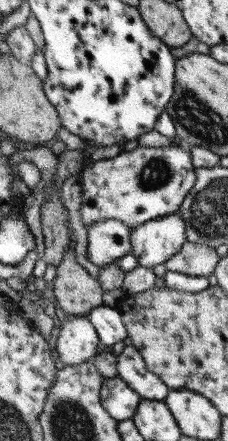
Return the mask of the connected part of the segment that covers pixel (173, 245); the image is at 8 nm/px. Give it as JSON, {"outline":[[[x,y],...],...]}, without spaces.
{"outline":[[[177,213],[166,215],[165,218],[150,220],[149,222],[143,223],[141,226],[133,228],[132,254],[138,256],[140,265],[152,268],[154,265],[158,265],[158,263],[163,264],[170,256],[176,254],[185,242],[185,220]]]}

